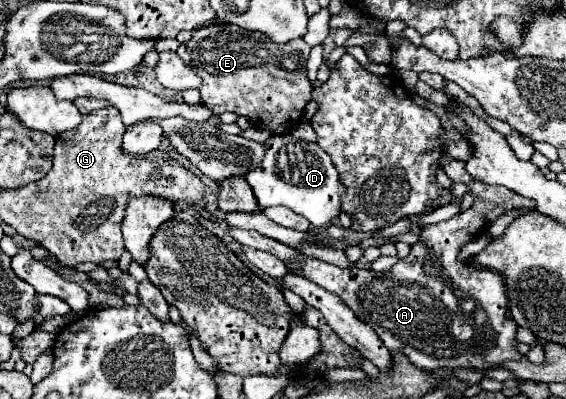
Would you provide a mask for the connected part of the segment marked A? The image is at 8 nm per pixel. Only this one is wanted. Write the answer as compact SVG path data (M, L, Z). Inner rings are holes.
M450 161L448 165L444 165L444 171L454 183L468 185L468 191L474 195L472 207L462 213L456 213L448 221L422 227L420 241L410 245L410 255L406 259L400 259L390 271L372 273L368 269L358 269L358 267L340 269L336 265L322 263L312 257L300 259L294 267L302 277L306 277L306 279L318 283L320 287L324 287L326 291L338 295L356 313L356 317L362 323L370 325L378 333L378 337L384 341L384 345L392 353L406 355L410 359L410 363L416 365L418 369L434 371L438 367L462 367L462 369L486 371L492 367L502 367L506 361L518 361L524 357L516 347L518 325L508 315L508 297L506 297L504 277L492 269L476 267L476 265L468 263L468 259L460 261L458 255L466 243L476 239L476 231L478 231L478 237L484 235L488 231L488 227L502 213L512 211L512 209L534 209L536 205L532 203L532 199L526 199L502 185L486 185L486 183L472 179L466 171L464 161Z

